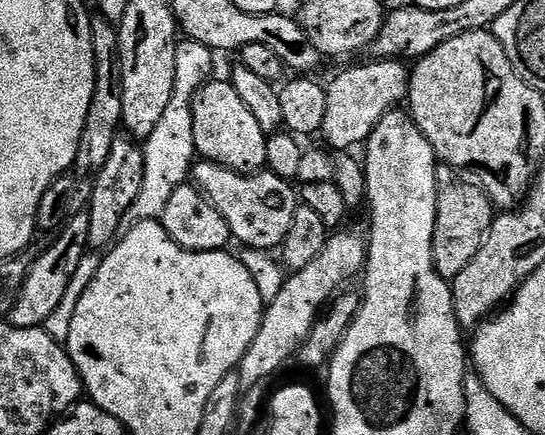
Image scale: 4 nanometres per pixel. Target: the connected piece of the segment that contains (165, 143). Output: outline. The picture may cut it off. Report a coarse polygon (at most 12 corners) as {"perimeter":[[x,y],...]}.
{"perimeter":[[177,44],[174,94],[143,142],[141,192],[117,239],[159,219],[196,157],[192,98],[214,53]]}

